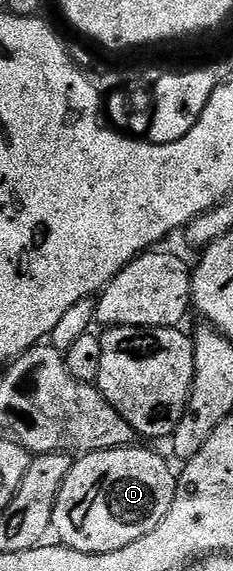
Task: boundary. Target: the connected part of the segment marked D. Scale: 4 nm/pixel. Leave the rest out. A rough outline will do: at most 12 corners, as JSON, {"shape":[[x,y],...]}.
{"shape":[[141,446],[89,452],[61,485],[62,546],[113,553],[153,533],[177,475]]}

